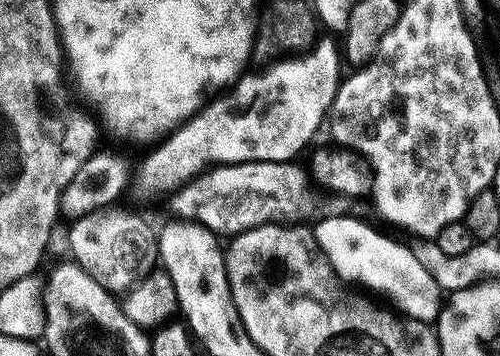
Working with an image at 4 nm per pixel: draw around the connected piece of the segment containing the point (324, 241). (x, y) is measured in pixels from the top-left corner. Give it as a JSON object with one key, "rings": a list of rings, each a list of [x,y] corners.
{"rings":[[[334,215],[331,219],[322,219],[312,227],[316,241],[320,249],[328,257],[332,269],[338,274],[339,280],[347,285],[359,283],[367,292],[379,291],[382,295],[387,295],[393,306],[407,319],[419,319],[422,323],[433,324],[437,320],[438,312],[444,306],[443,292],[436,285],[436,281],[428,273],[428,269],[423,265],[421,258],[414,255],[402,243],[397,243],[394,239],[389,239],[386,235],[381,235],[374,227],[369,227],[362,219],[349,219],[346,215]]]}

